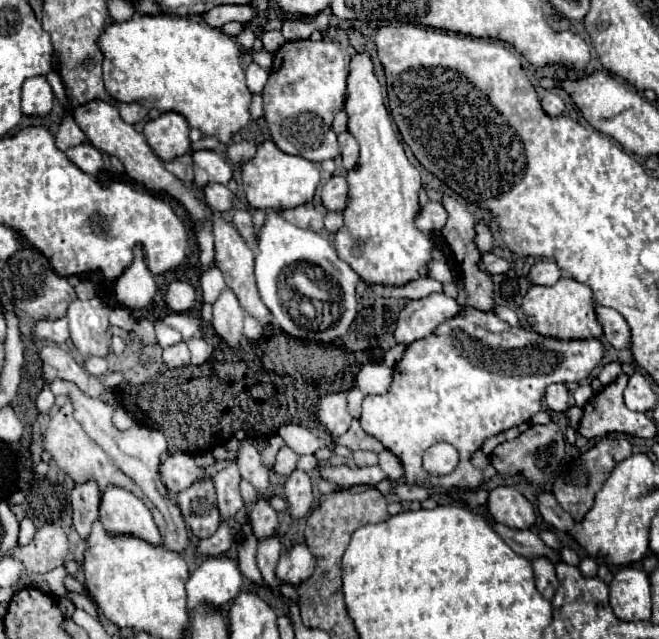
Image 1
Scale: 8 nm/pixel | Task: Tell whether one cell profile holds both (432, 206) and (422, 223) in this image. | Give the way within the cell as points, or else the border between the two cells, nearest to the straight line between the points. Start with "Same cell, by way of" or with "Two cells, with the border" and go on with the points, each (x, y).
Same cell, by way of (427, 215)

